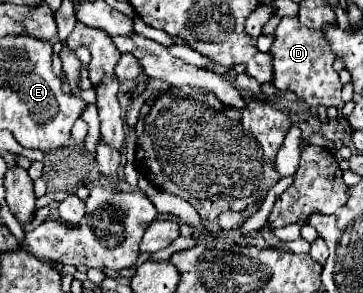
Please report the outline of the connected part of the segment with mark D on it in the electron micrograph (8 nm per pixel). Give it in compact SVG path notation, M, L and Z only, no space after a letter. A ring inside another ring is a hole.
M283 17L275 29L275 39L271 45L273 57L273 85L279 91L293 91L299 101L309 107L339 107L341 101L341 81L339 73L333 69L335 55L321 31L301 25L299 17Z

